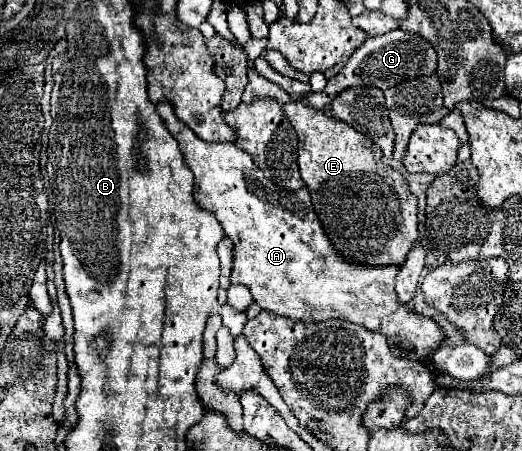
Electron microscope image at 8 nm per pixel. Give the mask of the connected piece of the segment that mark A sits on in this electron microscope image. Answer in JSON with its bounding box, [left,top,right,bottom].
[156,102,444,360]

